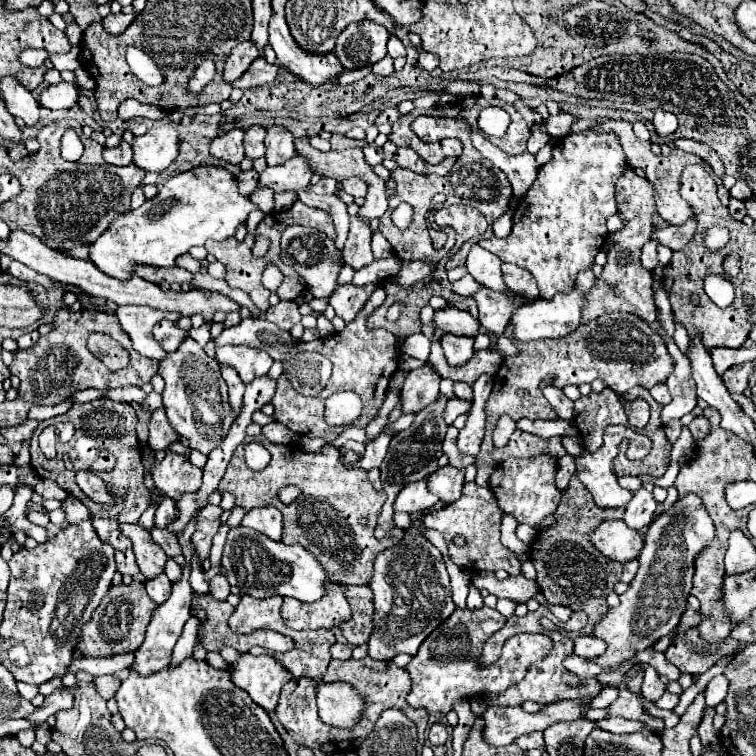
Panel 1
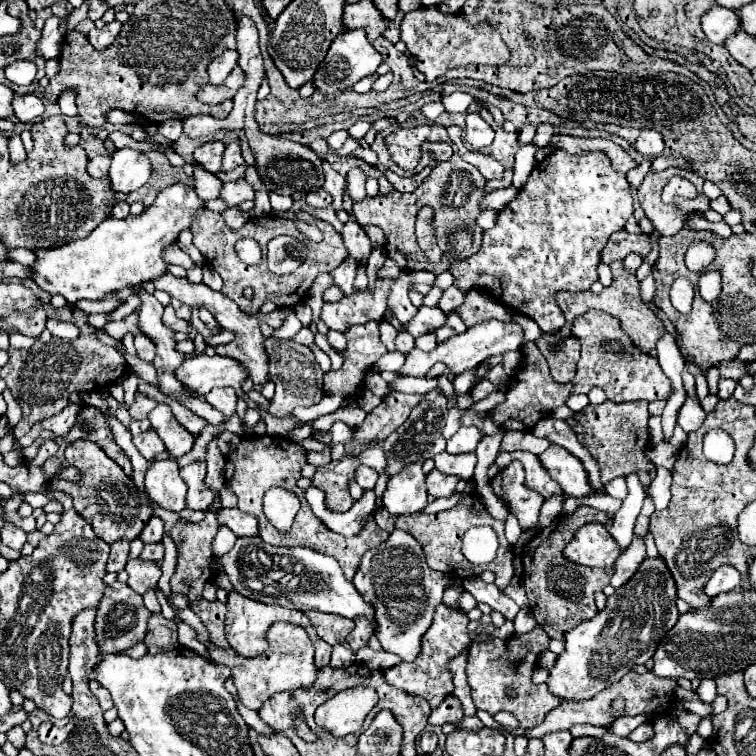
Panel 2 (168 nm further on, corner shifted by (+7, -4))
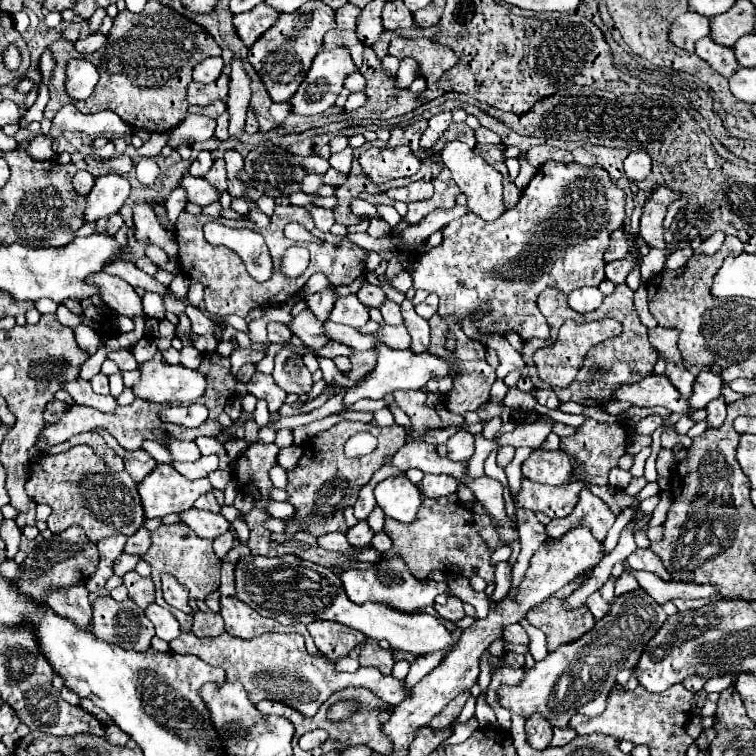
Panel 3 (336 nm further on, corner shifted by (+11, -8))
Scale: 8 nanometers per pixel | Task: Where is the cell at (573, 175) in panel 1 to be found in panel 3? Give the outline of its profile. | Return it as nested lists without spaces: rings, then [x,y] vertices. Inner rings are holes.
[[[544,163],[528,189],[522,191],[516,207],[504,211],[496,221],[488,223],[472,213],[454,219],[442,229],[442,245],[432,249],[430,253],[418,257],[414,269],[414,287],[426,287],[426,291],[436,293],[440,297],[440,315],[454,313],[462,317],[462,331],[470,339],[474,339],[480,331],[482,335],[502,335],[518,333],[522,341],[530,341],[534,337],[548,339],[548,323],[536,307],[538,295],[546,287],[556,287],[562,293],[570,293],[584,285],[598,287],[602,283],[604,269],[604,251],[608,247],[610,233],[624,225],[624,191],[616,187],[610,175],[600,165],[578,165],[578,163]],[[488,304],[490,311],[478,321],[472,321],[470,315],[478,309],[478,305]]]

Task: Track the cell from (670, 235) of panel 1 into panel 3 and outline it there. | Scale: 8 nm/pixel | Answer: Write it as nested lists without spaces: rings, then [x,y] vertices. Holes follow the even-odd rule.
[[[618,229],[618,231],[612,233],[612,237],[610,237],[610,245],[608,245],[606,253],[604,253],[604,261],[610,263],[610,261],[616,261],[616,259],[624,259],[624,257],[628,255],[628,251],[630,251],[628,239],[626,239],[624,231]]]

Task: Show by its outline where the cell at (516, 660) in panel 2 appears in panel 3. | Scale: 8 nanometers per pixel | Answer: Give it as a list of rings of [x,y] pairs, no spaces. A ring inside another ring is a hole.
[[[534,715],[526,719],[526,735],[528,735],[528,743],[538,749],[544,751],[550,747],[552,741],[552,725],[548,725],[548,721],[544,721],[542,715]]]

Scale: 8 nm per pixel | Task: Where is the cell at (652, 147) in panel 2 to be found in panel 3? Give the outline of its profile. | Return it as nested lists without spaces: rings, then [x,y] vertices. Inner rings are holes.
[[[644,151],[630,153],[624,161],[624,171],[626,171],[626,177],[630,183],[644,181],[650,175],[650,155]]]

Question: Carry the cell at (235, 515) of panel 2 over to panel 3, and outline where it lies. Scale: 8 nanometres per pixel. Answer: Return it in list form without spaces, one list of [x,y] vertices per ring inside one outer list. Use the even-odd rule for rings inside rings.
[[[188,509],[184,513],[178,513],[180,521],[186,523],[198,537],[206,537],[206,539],[216,539],[218,535],[226,533],[230,523],[216,513],[210,511],[200,511],[200,509]]]

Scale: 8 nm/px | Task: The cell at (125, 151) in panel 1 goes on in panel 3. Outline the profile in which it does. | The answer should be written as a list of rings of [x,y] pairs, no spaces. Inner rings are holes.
[[[78,171],[78,173],[74,175],[74,179],[72,179],[72,185],[74,185],[76,193],[88,195],[88,191],[90,191],[92,185],[94,185],[94,177],[92,177],[88,171]]]

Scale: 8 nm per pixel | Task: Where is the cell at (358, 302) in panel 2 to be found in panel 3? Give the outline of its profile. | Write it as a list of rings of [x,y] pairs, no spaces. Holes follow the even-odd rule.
[[[304,309],[298,317],[288,321],[288,329],[292,335],[296,335],[306,347],[320,349],[328,343],[328,339],[322,333],[322,321],[318,321],[308,309]]]

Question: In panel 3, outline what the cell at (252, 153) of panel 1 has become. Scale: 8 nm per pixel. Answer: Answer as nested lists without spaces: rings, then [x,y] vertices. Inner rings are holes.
[[[224,159],[214,161],[212,169],[204,175],[204,179],[206,179],[214,189],[220,189],[220,193],[224,193],[224,191],[226,191],[226,167],[224,167]]]

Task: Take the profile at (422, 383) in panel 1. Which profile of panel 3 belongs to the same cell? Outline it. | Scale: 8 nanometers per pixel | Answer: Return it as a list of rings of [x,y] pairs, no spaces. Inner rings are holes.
[[[342,421],[328,431],[314,435],[310,441],[302,445],[304,453],[298,459],[296,469],[288,471],[288,485],[286,485],[288,499],[286,501],[294,505],[296,513],[284,519],[286,523],[284,533],[294,535],[298,531],[306,531],[318,539],[320,535],[326,535],[326,533],[348,531],[348,525],[344,521],[344,509],[354,505],[352,499],[358,495],[358,491],[372,479],[372,475],[384,463],[388,463],[388,457],[392,457],[392,453],[396,453],[406,443],[406,431],[400,425],[372,427],[370,433],[378,439],[378,449],[360,459],[344,457],[344,443],[350,437],[350,421]]]

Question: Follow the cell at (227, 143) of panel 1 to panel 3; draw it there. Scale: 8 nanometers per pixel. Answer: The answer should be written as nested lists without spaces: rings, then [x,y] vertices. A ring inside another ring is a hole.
[[[200,151],[198,157],[192,161],[192,165],[188,167],[188,173],[192,177],[204,177],[208,173],[208,169],[212,167],[212,163],[214,163],[214,159],[212,159],[210,151]]]

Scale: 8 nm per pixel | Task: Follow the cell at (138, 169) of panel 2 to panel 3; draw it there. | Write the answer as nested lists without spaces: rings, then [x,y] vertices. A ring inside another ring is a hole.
[[[108,173],[96,179],[92,191],[88,193],[86,209],[84,209],[84,223],[94,223],[102,217],[110,217],[118,213],[130,193],[130,183],[116,173]]]

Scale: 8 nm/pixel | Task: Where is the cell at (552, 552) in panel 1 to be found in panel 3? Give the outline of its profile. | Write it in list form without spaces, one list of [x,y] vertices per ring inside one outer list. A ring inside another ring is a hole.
[[[548,599],[540,603],[536,609],[532,609],[526,617],[534,627],[542,629],[548,641],[548,651],[558,649],[560,645],[572,643],[584,633],[588,633],[594,627],[594,617],[588,611],[588,607],[566,611],[562,607],[562,601]]]

